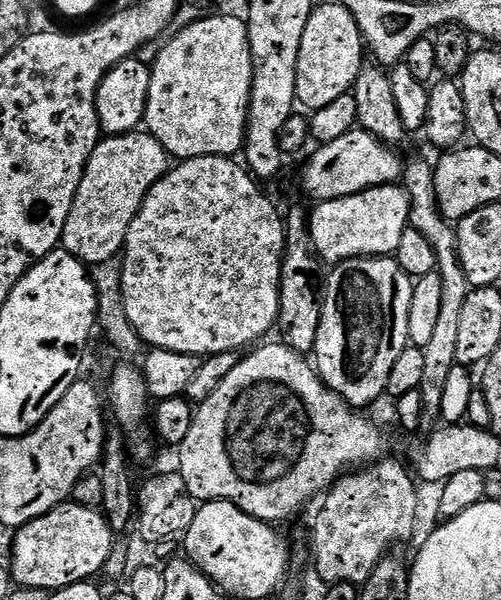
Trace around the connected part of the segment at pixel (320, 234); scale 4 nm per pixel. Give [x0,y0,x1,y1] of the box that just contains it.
[309,184,410,266]

